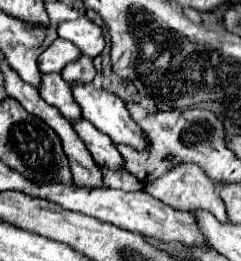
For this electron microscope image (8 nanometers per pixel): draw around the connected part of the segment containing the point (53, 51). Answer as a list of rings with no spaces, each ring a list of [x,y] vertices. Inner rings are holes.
[[[56,39],[44,53],[42,59],[38,59],[38,67],[42,73],[62,73],[62,69],[80,59],[80,51],[76,45],[72,45],[70,41],[64,39]]]

